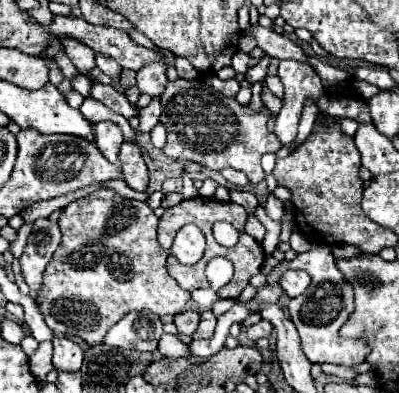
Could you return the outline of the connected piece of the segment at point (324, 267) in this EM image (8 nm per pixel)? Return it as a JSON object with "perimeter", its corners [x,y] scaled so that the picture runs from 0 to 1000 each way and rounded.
{"perimeter":[[[789,626],[784,636],[744,646],[734,662],[709,662],[699,677],[689,677],[684,692],[669,702],[669,723],[644,733],[639,758],[624,763],[624,774],[639,779],[634,789],[649,799],[649,779],[659,779],[659,768],[694,768],[704,758],[709,733],[699,723],[699,707],[719,687],[764,687],[779,702],[779,723],[769,743],[724,768],[724,804],[749,840],[764,906],[779,921],[830,921],[860,931],[885,931],[910,921],[920,906],[920,885],[910,880],[910,865],[900,870],[900,865],[870,865],[850,855],[850,835],[860,830],[860,819],[885,789],[885,738],[865,718],[860,697],[845,687],[825,626]]]}

